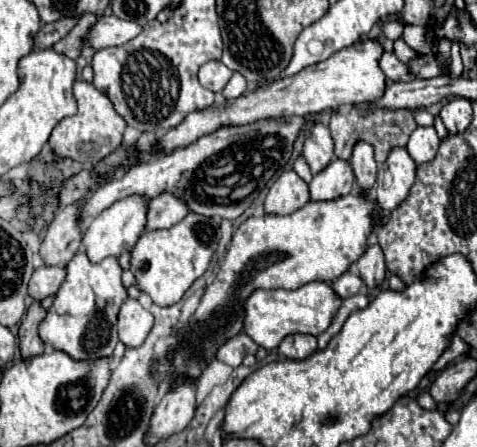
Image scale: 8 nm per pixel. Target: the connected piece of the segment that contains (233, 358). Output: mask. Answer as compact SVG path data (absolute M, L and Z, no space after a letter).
M243 332L239 336L235 336L233 340L229 340L227 344L223 344L217 352L217 360L237 368L241 364L241 360L245 358L245 354L257 354L259 346Z

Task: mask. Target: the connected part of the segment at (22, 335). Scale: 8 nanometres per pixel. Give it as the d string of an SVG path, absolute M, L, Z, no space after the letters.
M33 302L27 308L27 314L19 326L19 350L21 350L21 358L31 358L31 356L39 356L45 350L45 344L41 342L39 334L37 334L37 326L39 322L45 318L45 310L39 306L39 302Z

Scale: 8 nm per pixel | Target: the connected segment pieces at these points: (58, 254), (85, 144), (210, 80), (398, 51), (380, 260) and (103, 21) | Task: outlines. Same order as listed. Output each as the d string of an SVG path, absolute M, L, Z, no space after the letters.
M67 206L45 228L45 238L39 250L43 264L67 264L81 248L81 228L77 228L77 208Z
M77 80L73 86L73 94L77 100L77 114L71 118L63 118L51 132L49 136L49 146L59 158L69 158L81 164L93 164L105 156L109 156L113 150L119 148L123 130L125 130L125 120L117 116L111 100L99 92L93 84Z
M211 60L211 62L201 66L201 70L199 70L199 82L201 82L201 86L205 86L211 92L221 92L225 88L225 84L229 82L231 74L233 72L223 62Z
M397 38L397 40L393 42L393 52L395 52L395 56L397 56L403 64L407 64L411 58L417 56L417 52L415 52L411 46L407 46L403 38Z
M373 244L365 250L365 254L357 260L357 266L359 266L361 280L365 282L365 286L369 290L381 288L385 284L385 276L387 276L385 258L383 258L383 252L377 244Z
M101 16L93 30L87 36L87 44L91 44L95 50L109 48L109 46L121 46L133 40L143 28L137 22L123 20L117 16Z

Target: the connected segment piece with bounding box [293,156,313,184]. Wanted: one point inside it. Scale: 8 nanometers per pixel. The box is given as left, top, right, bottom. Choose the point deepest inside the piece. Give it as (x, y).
(301, 168)

